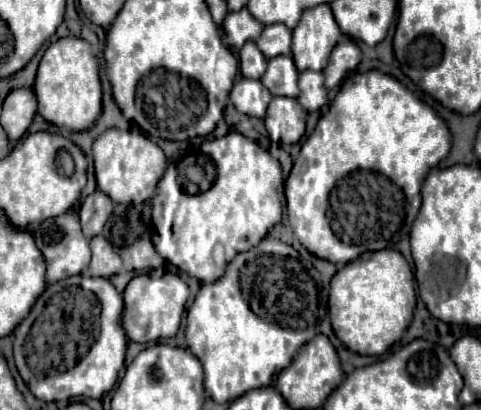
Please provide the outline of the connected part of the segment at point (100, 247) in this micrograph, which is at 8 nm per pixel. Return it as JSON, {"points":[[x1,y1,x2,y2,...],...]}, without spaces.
{"points":[[94,236,90,242,92,262,88,266,92,276,114,276,122,272,122,258,114,252,112,244,104,236]]}

